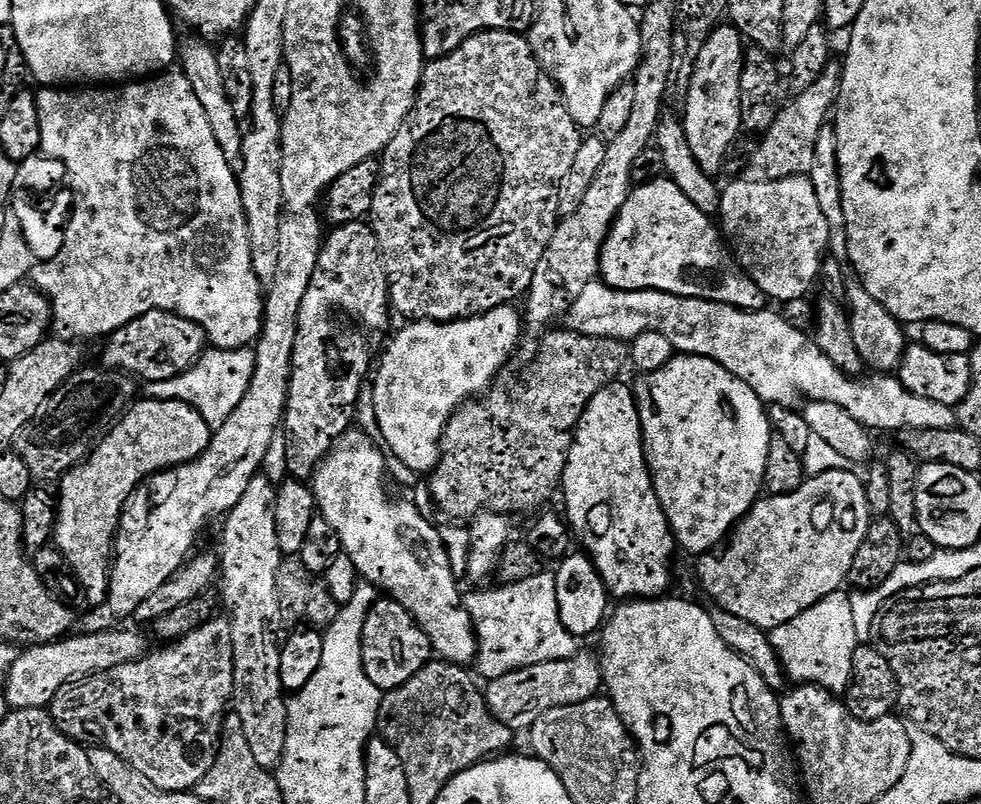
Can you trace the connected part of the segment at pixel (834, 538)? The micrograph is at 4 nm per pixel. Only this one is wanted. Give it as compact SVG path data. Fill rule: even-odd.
M830 470L821 476L814 476L805 479L796 492L782 494L781 496L765 495L756 501L756 505L741 518L740 523L732 529L726 543L719 550L713 550L707 554L701 555L696 564L696 576L700 579L700 584L704 587L704 592L710 599L716 603L715 607L722 612L729 612L738 618L746 618L754 626L765 630L773 630L776 627L784 626L791 619L798 618L806 610L810 610L816 603L822 602L835 592L841 591L848 580L848 571L852 568L854 554L858 554L858 546L862 544L862 538L866 538L868 525L870 523L870 513L868 511L868 494L866 484L863 479L860 480L854 474L855 471L849 470L839 472Z

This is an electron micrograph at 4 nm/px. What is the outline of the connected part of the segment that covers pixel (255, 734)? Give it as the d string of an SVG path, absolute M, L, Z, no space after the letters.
M264 474L254 477L250 486L246 486L246 494L242 494L238 506L227 513L223 521L224 537L218 547L218 589L228 607L226 616L230 621L232 639L234 682L230 704L242 722L246 742L250 742L250 750L258 766L269 770L279 765L288 719L286 690L280 681L280 644L272 629L276 620L278 624L281 619L276 576L280 573L282 553L272 514L276 489L277 485L271 484Z

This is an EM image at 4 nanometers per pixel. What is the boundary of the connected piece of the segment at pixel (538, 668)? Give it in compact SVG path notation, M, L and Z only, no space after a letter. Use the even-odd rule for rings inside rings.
M580 650L570 658L538 662L534 666L519 668L491 681L487 687L488 708L497 720L513 722L512 720L520 720L523 716L535 718L546 710L554 710L558 706L574 706L597 695L602 688L600 661L595 655L592 657L590 653Z

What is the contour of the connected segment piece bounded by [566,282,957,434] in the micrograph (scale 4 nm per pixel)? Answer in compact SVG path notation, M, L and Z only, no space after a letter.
M593 282L578 294L576 301L569 306L566 313L567 331L577 332L583 336L610 338L621 342L630 342L643 332L666 334L677 353L689 356L705 356L721 364L726 371L734 374L758 399L772 406L792 406L800 396L807 401L829 402L841 406L855 421L869 431L901 432L910 429L944 430L957 427L955 409L948 404L932 402L930 399L918 398L910 394L900 380L894 376L880 376L874 382L853 378L840 371L830 358L818 349L815 339L804 334L784 317L770 308L758 312L747 312L734 306L710 302L702 298L675 296L669 292L627 292L610 288L603 282Z

